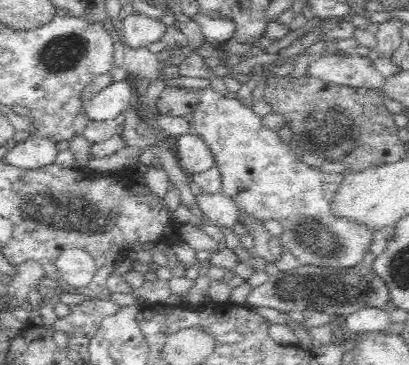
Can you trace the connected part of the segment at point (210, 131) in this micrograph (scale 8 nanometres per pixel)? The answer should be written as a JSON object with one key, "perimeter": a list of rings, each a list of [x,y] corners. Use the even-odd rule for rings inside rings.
{"perimeter":[[[211,88],[204,89],[192,115],[195,133],[204,141],[204,145],[210,146],[214,161],[220,166],[222,192],[226,192],[236,206],[242,206],[254,216],[264,221],[275,219],[280,222],[283,227],[280,236],[282,246],[290,251],[301,265],[346,267],[361,263],[376,234],[346,221],[335,220],[330,215],[329,201],[342,175],[322,173],[316,167],[304,164],[300,157],[296,157],[287,144],[280,140],[277,131],[264,129],[260,124],[260,117],[231,95],[221,96]]]}

